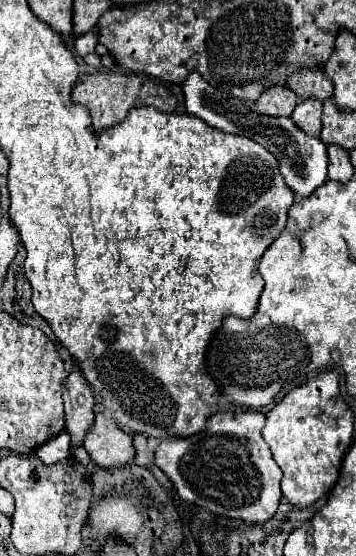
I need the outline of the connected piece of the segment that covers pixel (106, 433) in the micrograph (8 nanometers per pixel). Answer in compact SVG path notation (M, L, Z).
M96 412L94 428L86 434L84 448L90 458L102 468L124 466L134 460L136 448L132 436L116 426L116 422L104 412Z

